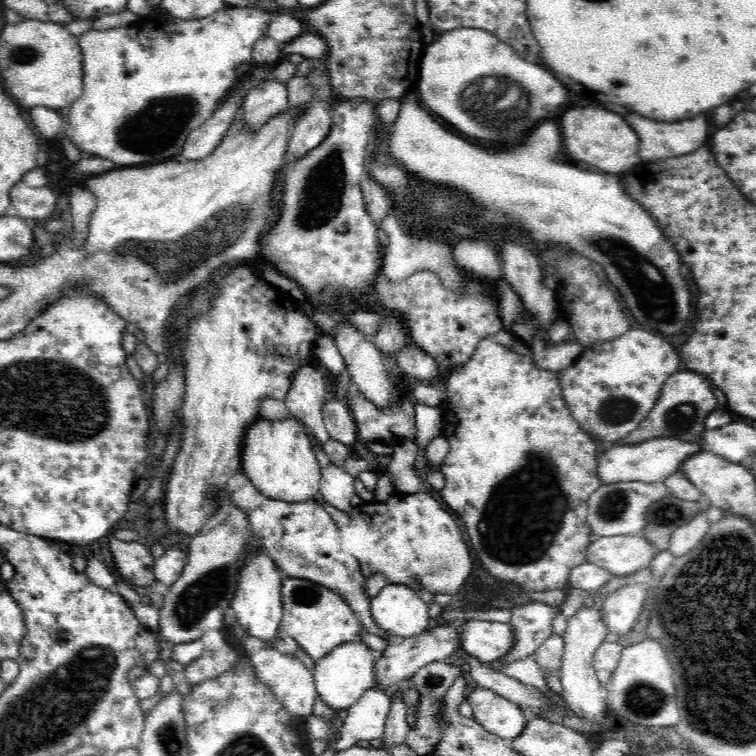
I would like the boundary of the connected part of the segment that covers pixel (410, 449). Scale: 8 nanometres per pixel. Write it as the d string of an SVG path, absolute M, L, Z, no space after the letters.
M405 439L402 444L396 444L393 447L394 453L391 455L387 472L393 478L395 490L400 493L416 493L426 489L415 464L421 451L415 442Z

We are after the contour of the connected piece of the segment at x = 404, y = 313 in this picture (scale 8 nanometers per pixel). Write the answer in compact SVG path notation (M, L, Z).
M380 269L372 282L373 293L384 311L398 314L408 331L410 342L434 357L442 367L466 364L484 338L495 336L504 329L496 297L496 281L460 271L465 293L445 287L431 270L420 270L406 280L390 282Z

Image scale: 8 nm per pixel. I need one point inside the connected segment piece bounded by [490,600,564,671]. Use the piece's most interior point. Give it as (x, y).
(532, 626)

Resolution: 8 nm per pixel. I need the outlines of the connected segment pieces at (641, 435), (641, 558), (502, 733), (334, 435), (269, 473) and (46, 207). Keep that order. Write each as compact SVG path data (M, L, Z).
M678 372L666 380L662 388L662 396L657 400L656 408L648 414L646 420L640 423L627 437L620 440L620 445L632 445L653 439L654 437L678 437L687 442L697 442L704 428L704 419L710 412L716 410L716 397L710 382L694 374L694 372Z
M640 534L604 536L586 548L586 562L617 576L628 576L651 564L658 549Z
M474 689L467 701L473 709L473 718L488 732L511 742L526 728L529 715L522 707L506 700L492 690Z
M326 400L322 407L323 421L329 437L346 446L357 441L357 425L348 404Z
M286 417L284 420L270 420L257 418L246 431L242 453L242 471L262 495L280 501L302 503L314 500L318 494L321 481L321 467L314 454L313 446L308 438L308 432L304 423L296 417Z
M20 181L11 188L10 198L12 212L31 223L46 220L56 208L54 190L47 186L32 188Z

